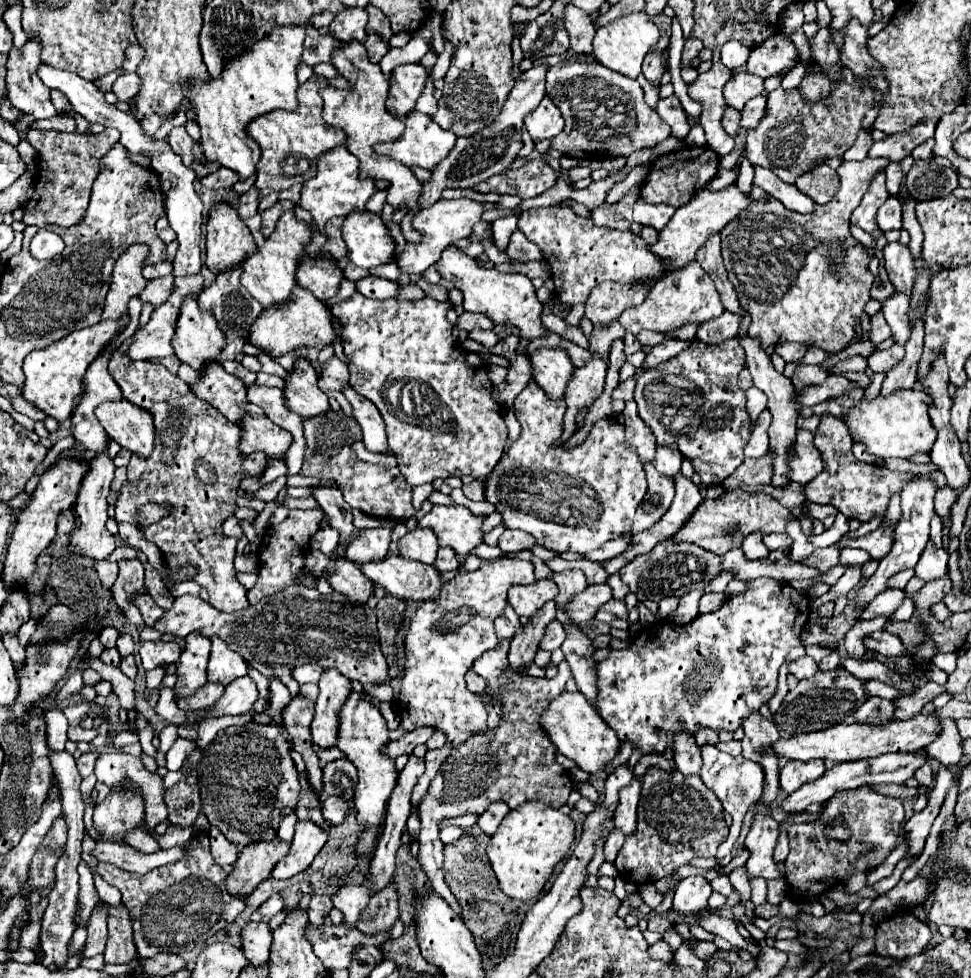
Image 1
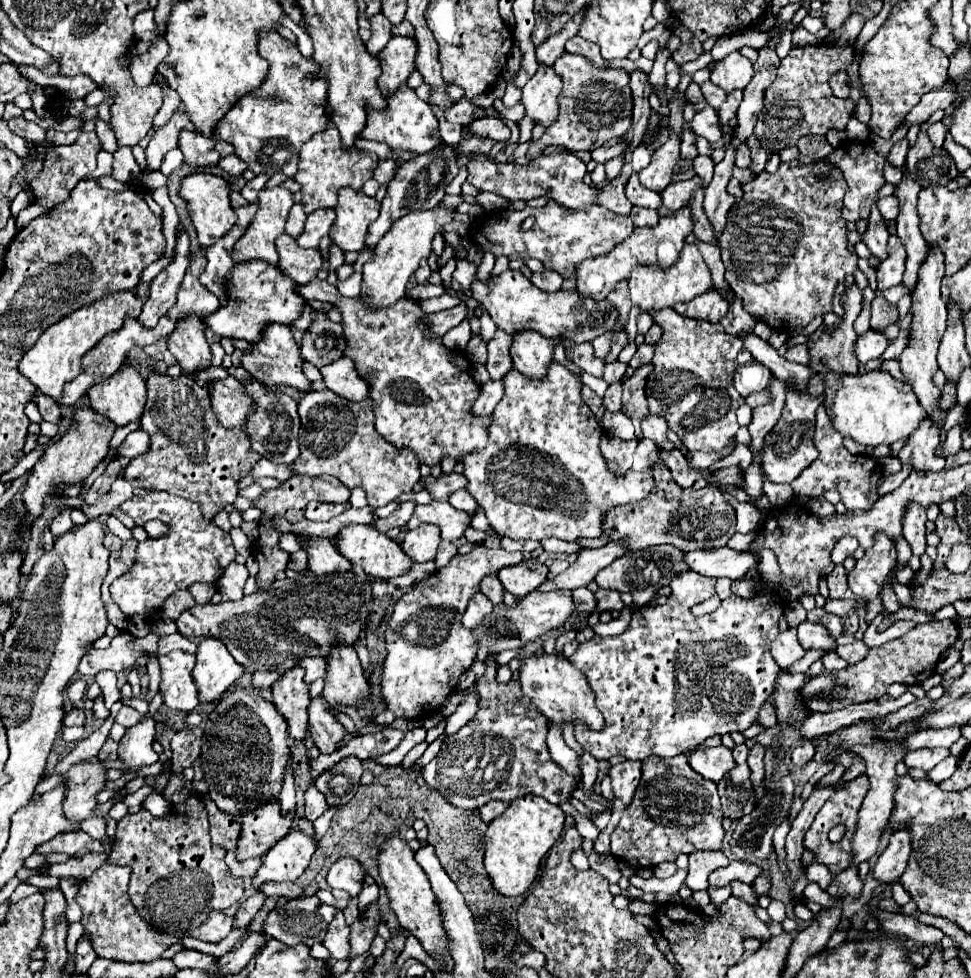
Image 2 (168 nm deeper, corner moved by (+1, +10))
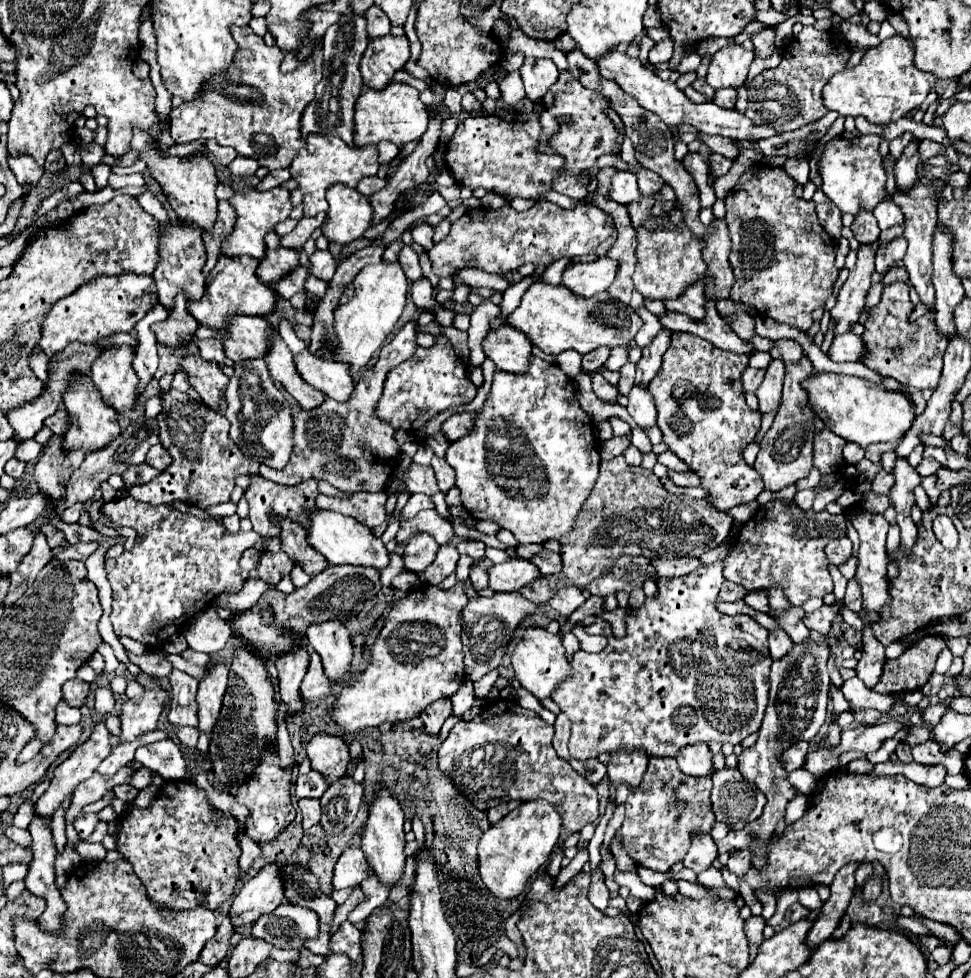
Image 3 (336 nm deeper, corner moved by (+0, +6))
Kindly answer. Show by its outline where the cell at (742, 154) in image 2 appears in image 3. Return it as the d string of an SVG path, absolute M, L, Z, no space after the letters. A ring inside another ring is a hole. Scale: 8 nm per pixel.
M702 132L696 136L700 142L704 142L712 152L718 152L718 154L722 154L722 156L726 156L726 158L738 158L738 150L734 148L734 144L732 144L732 140L728 140L728 138L724 138L724 136L704 136Z

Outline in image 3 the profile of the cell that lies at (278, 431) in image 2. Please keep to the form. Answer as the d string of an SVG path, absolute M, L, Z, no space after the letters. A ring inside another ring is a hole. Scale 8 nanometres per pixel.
M264 360L234 362L234 376L226 388L226 418L230 422L230 438L244 452L244 456L264 462L274 470L282 470L292 452L292 414L290 404L274 386Z

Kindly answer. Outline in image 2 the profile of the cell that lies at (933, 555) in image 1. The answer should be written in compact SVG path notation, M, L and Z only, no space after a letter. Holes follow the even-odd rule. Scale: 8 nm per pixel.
M911 504L903 518L903 536L911 544L913 554L917 554L917 556L923 556L925 548L927 548L925 522L927 522L925 510L919 504Z

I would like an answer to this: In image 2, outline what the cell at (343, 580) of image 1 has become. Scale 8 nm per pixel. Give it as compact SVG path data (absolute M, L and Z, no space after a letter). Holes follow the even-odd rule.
M301 538L303 548L309 554L309 568L315 574L331 574L331 572L349 572L351 562L323 538Z

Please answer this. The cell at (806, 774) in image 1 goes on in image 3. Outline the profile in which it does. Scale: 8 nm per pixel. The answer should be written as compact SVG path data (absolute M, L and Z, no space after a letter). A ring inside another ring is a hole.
M798 742L792 748L784 750L780 756L780 762L784 764L784 768L788 768L788 772L802 768L804 760L806 760L806 752L808 752L808 742Z

